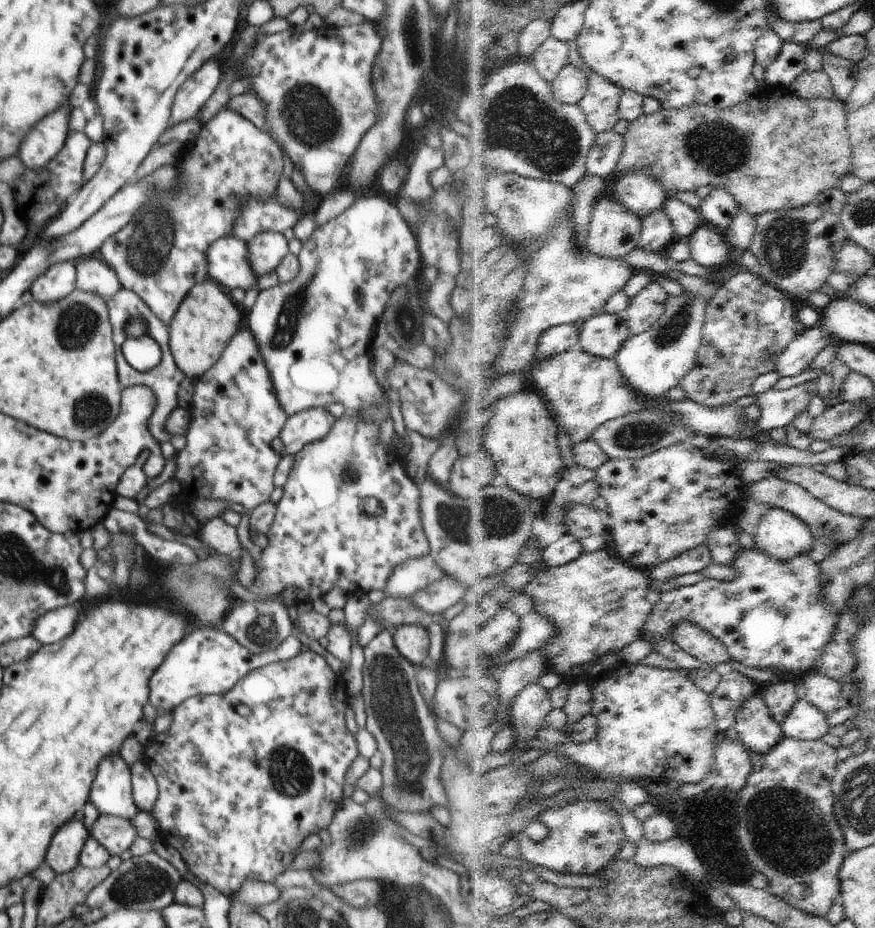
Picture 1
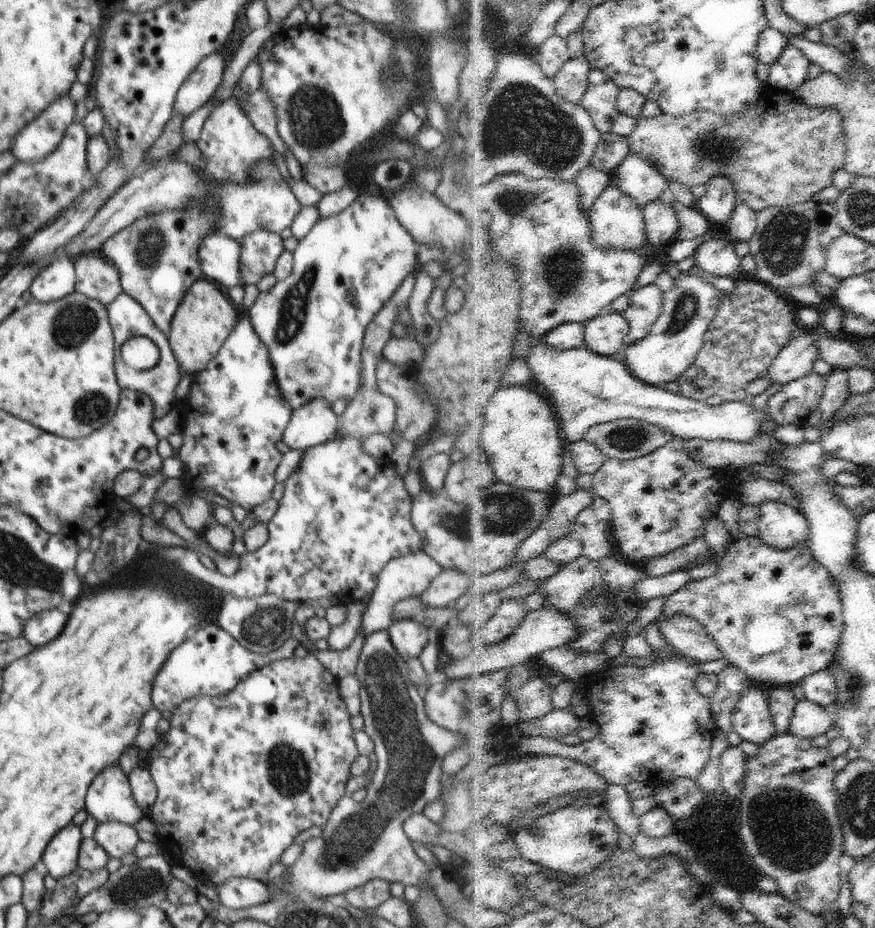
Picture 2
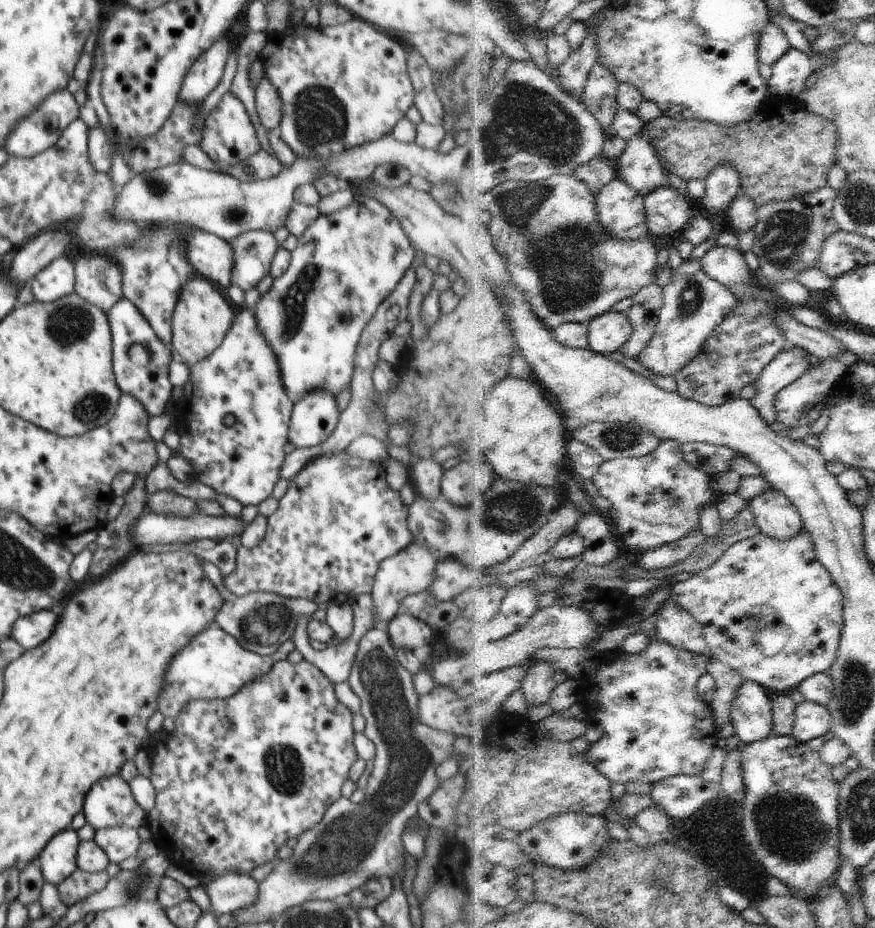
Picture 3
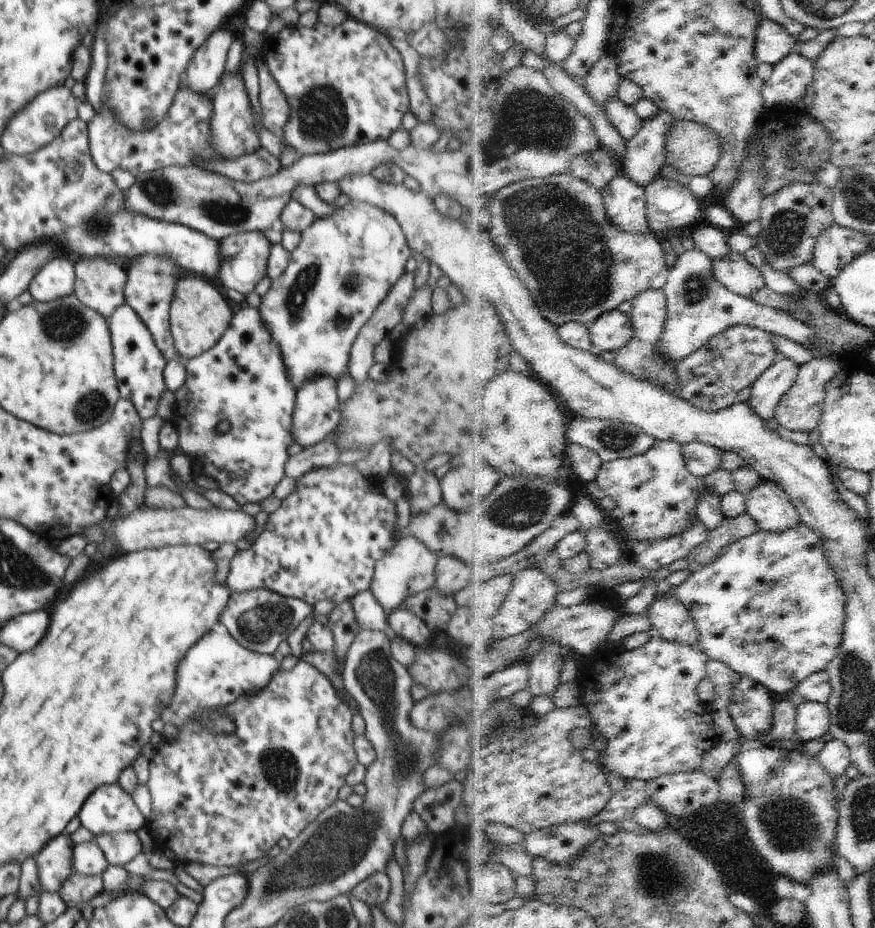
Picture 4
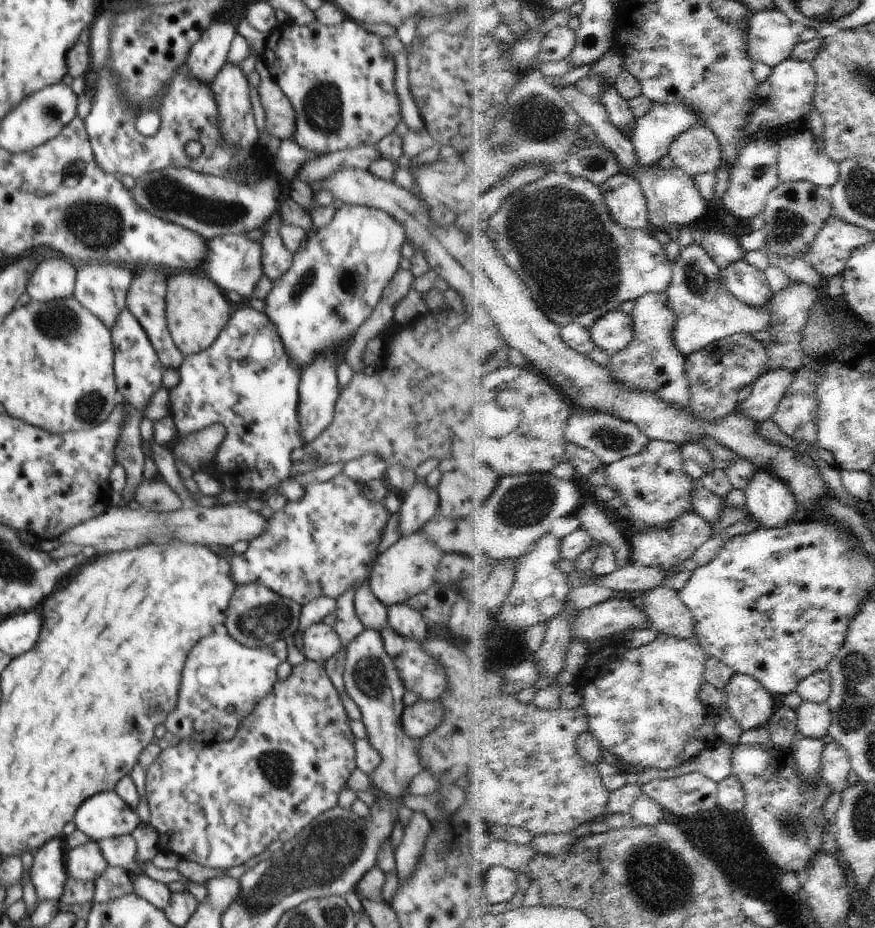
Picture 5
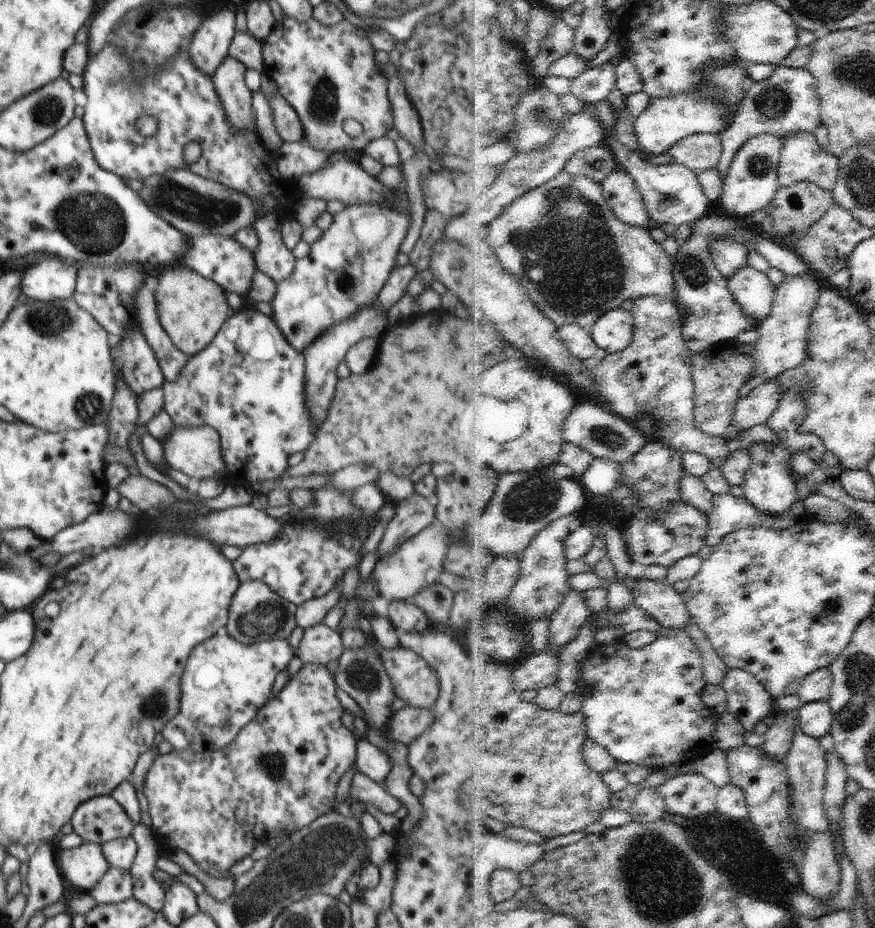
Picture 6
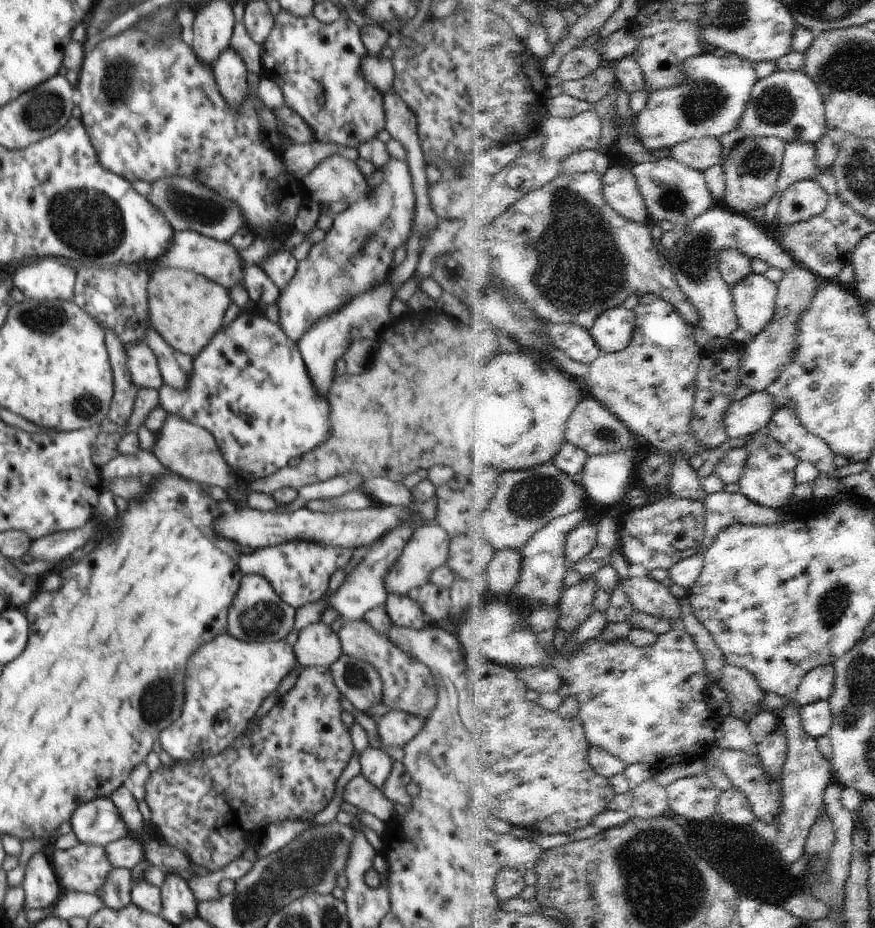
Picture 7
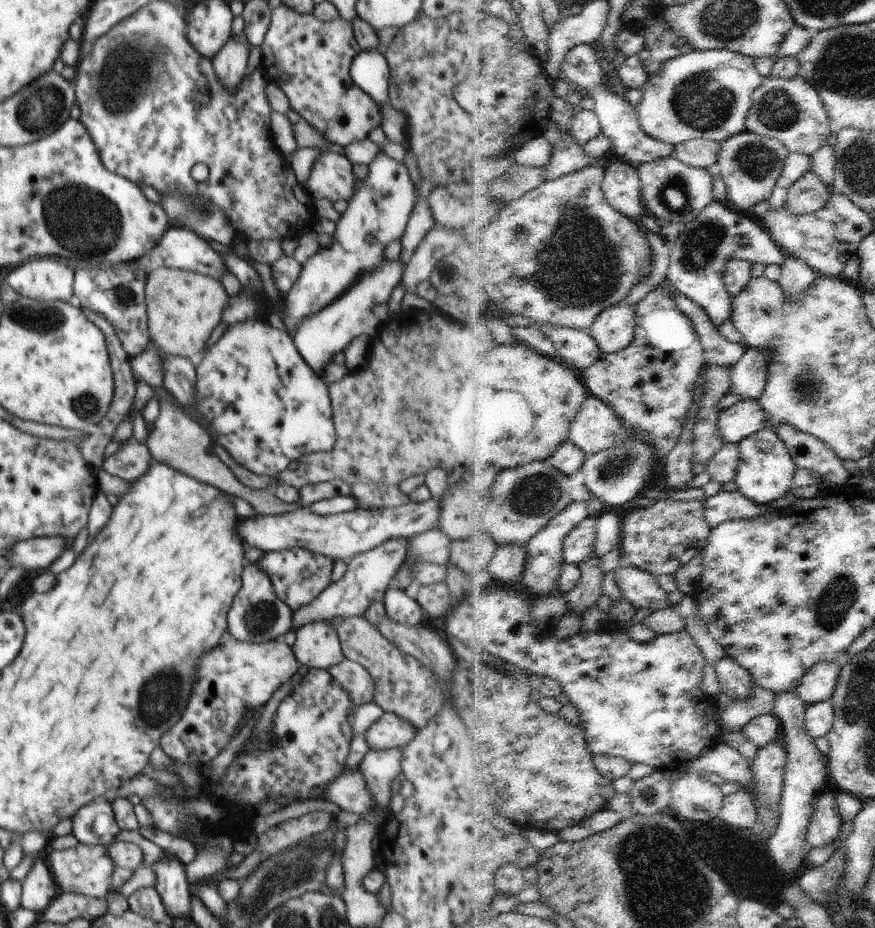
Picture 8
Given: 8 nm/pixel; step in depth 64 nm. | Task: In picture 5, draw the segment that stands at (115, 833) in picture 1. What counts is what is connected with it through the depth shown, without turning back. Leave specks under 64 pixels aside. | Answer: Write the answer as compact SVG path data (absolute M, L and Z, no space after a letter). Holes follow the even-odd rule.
M131 835L105 839L98 844L109 866L119 867L130 873L135 868L137 845Z

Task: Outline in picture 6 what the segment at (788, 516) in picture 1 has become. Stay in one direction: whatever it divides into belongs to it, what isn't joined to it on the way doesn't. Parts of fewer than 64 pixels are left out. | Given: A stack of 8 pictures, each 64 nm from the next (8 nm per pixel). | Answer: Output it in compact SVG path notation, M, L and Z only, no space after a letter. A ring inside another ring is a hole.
M768 441L753 444L749 450L753 458L752 470L744 484L746 498L764 514L780 516L788 512L798 500L798 480L794 476L793 452L786 444Z

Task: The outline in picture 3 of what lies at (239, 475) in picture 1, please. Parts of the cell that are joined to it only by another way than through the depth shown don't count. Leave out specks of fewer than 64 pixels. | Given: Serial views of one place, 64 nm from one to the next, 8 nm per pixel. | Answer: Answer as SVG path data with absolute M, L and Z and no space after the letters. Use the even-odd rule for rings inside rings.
M243 305L243 310L235 315L232 326L226 333L224 340L220 343L220 346L214 352L211 352L208 358L200 360L198 364L194 364L192 368L189 368L188 381L184 384L182 390L184 390L184 397L181 405L178 407L179 422L177 429L180 432L180 447L177 454L185 457L190 462L193 470L191 473L192 479L211 486L218 494L223 494L238 500L243 507L249 506L250 504L257 506L263 500L270 497L274 486L276 486L276 482L280 479L280 468L286 456L286 453L284 453L284 444L288 441L288 428L294 404L292 404L292 400L288 398L288 394L284 390L284 384L282 384L282 376L280 376L280 368L278 368L278 360L274 356L274 350L270 348L270 344L266 342L266 338L258 330L258 322L256 322L253 309L249 309ZM226 416L234 416L236 421L232 426L226 426L224 424L224 418Z

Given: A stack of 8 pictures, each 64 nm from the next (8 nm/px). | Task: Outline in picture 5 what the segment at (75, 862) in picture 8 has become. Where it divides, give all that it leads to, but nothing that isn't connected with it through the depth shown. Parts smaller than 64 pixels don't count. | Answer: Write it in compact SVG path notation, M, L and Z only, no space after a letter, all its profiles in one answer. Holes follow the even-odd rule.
M95 841L72 849L66 848L64 862L68 878L82 883L95 882L109 866Z

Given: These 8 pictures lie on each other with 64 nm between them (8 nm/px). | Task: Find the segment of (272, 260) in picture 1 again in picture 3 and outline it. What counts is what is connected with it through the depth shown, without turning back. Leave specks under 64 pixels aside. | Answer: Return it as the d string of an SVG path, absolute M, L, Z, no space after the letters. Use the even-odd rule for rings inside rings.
M248 231L230 241L234 248L232 285L250 290L267 274L270 274L272 259L281 246L272 232Z

